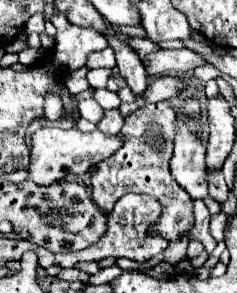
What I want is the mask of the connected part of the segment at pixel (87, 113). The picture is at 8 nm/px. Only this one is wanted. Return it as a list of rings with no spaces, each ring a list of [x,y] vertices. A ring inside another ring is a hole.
[[[92,98],[79,102],[78,112],[82,118],[97,125],[104,115],[103,108]]]

